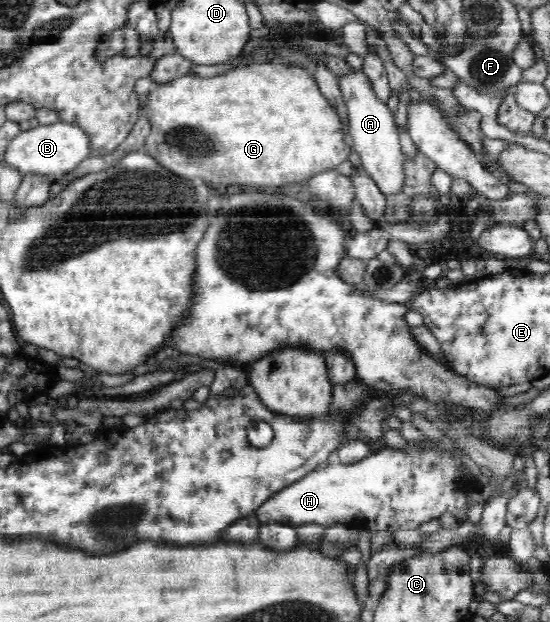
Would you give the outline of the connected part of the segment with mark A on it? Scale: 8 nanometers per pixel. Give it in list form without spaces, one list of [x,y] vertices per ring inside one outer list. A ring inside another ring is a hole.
[[[352,70],[339,78],[341,94],[347,107],[349,142],[361,157],[362,167],[373,177],[383,195],[397,193],[403,186],[405,173],[402,168],[403,154],[393,113],[387,103],[378,100],[363,70]]]

